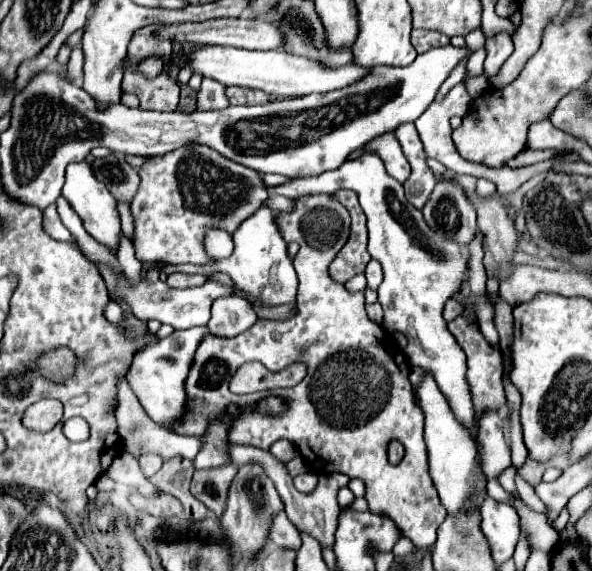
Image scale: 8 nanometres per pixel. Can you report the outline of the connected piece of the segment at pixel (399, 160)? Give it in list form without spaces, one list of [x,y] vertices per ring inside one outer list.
[[[386,133],[378,139],[374,139],[372,143],[368,143],[364,149],[356,151],[350,155],[350,159],[356,159],[362,155],[362,151],[374,151],[382,157],[384,165],[386,165],[386,171],[388,175],[392,175],[394,179],[398,179],[400,183],[404,183],[410,175],[410,163],[406,161],[404,153],[402,153],[402,147],[400,143],[394,139],[394,133]]]

